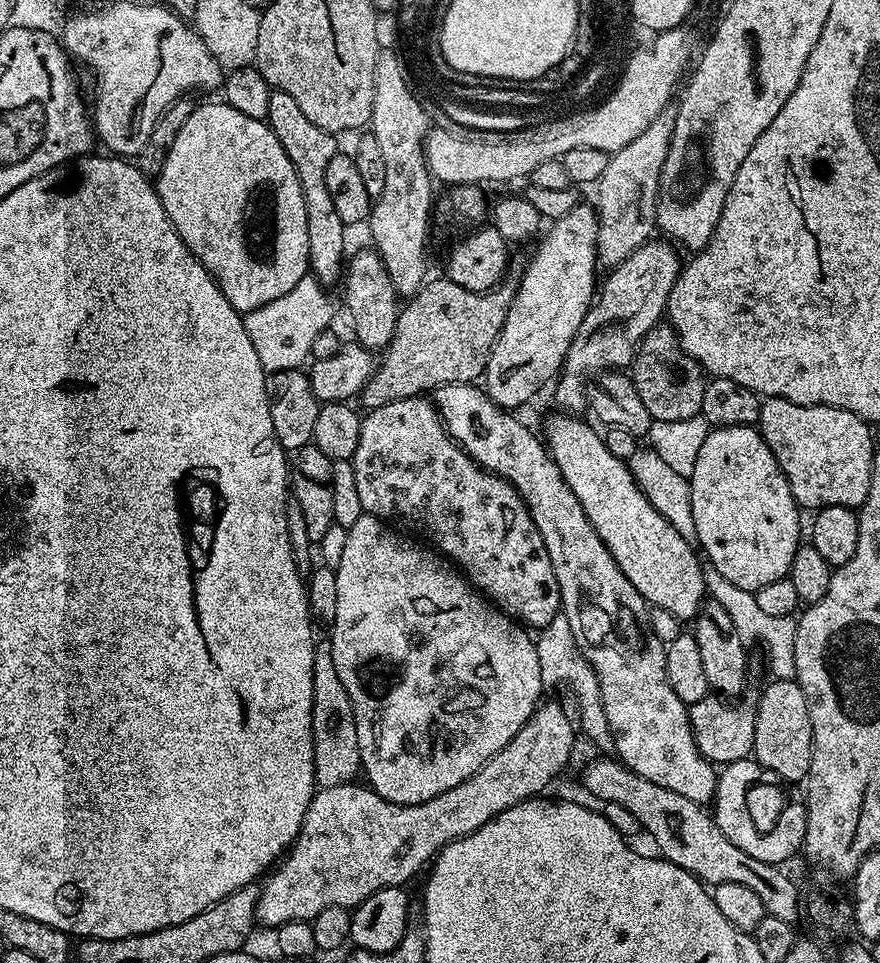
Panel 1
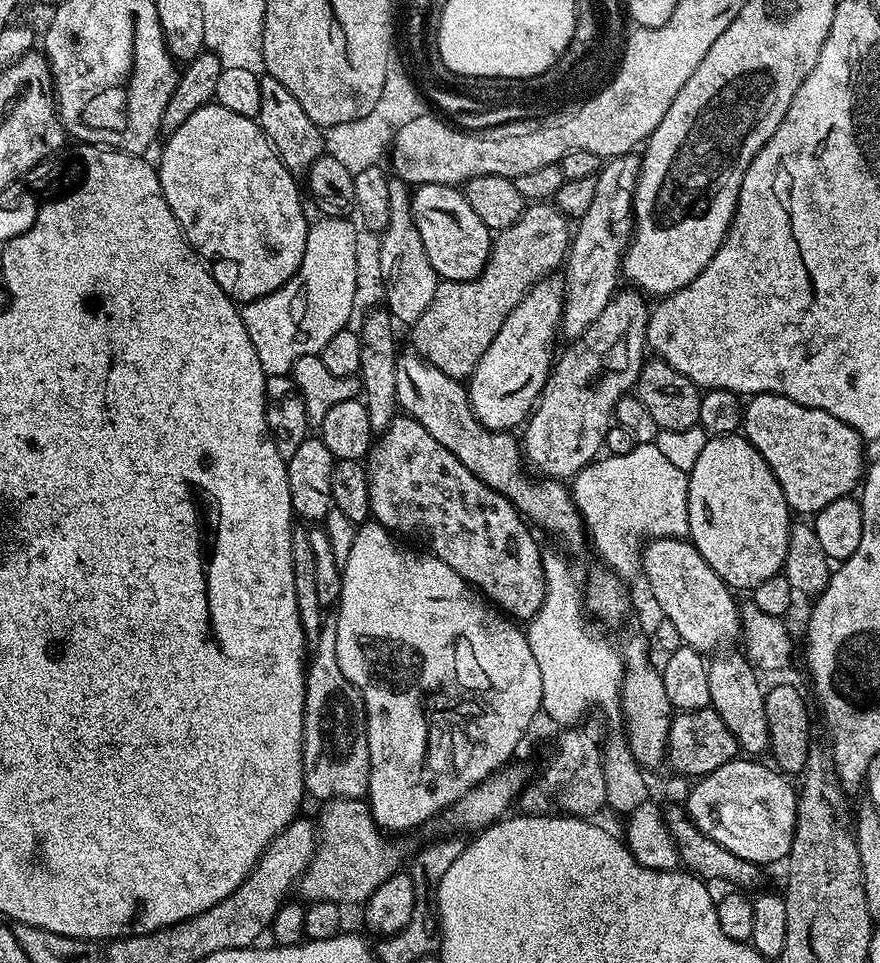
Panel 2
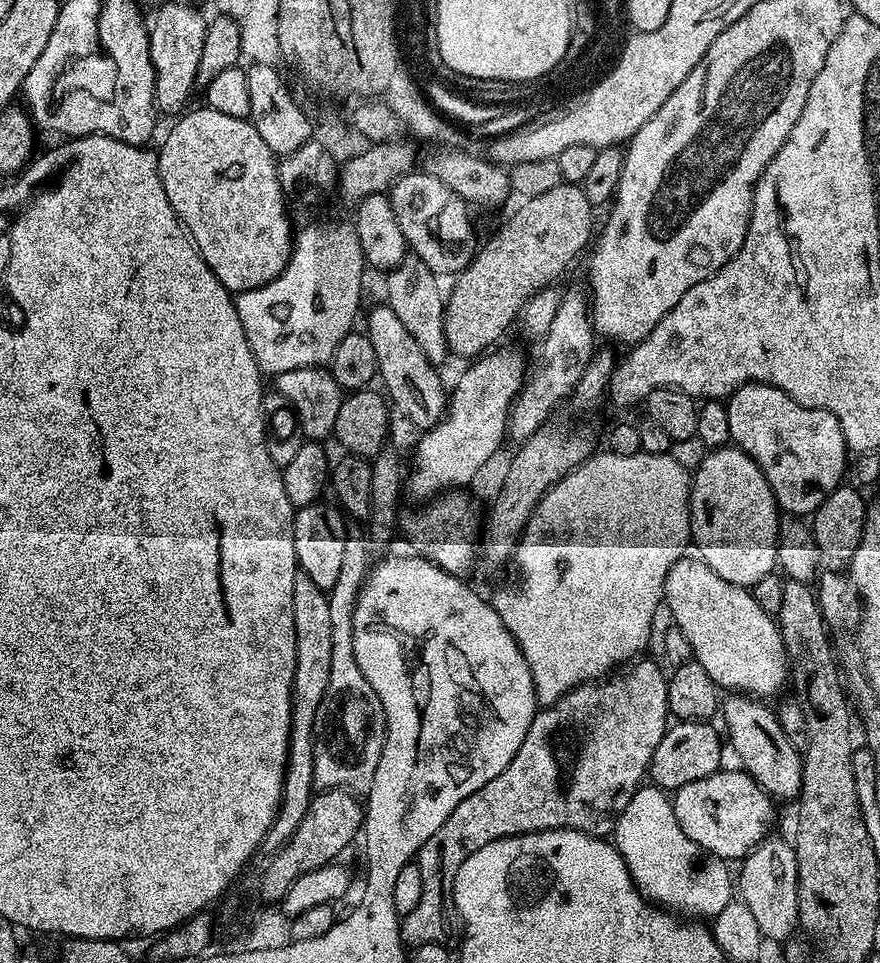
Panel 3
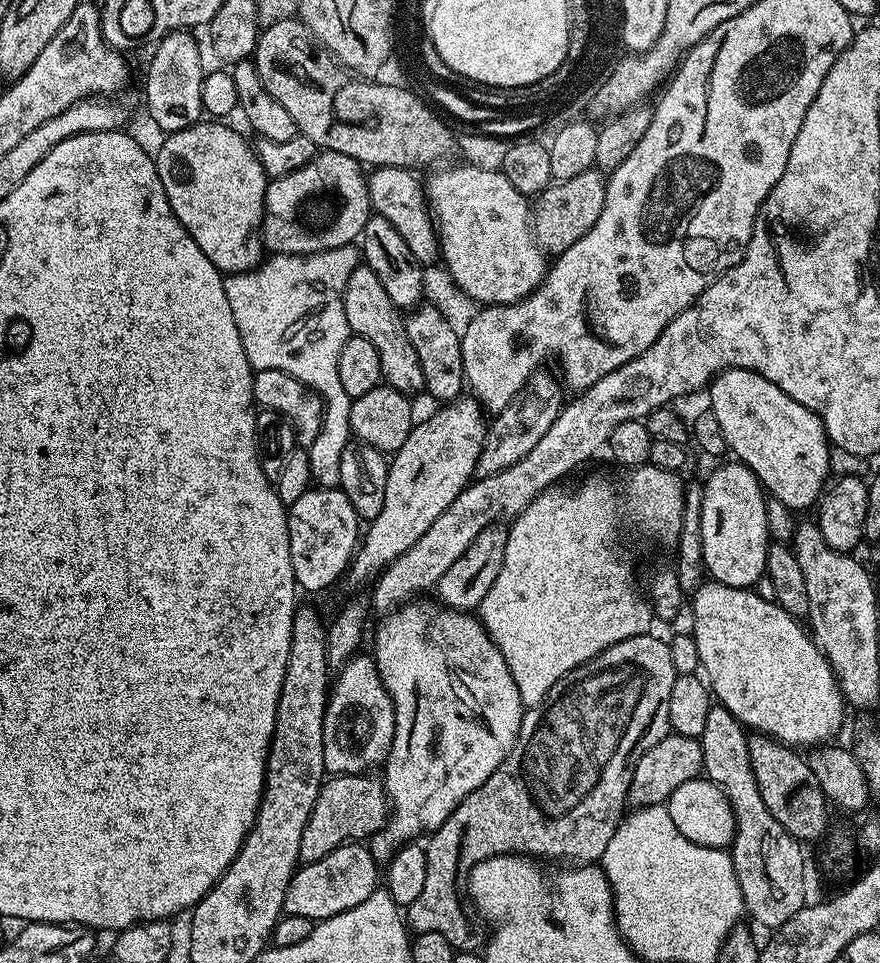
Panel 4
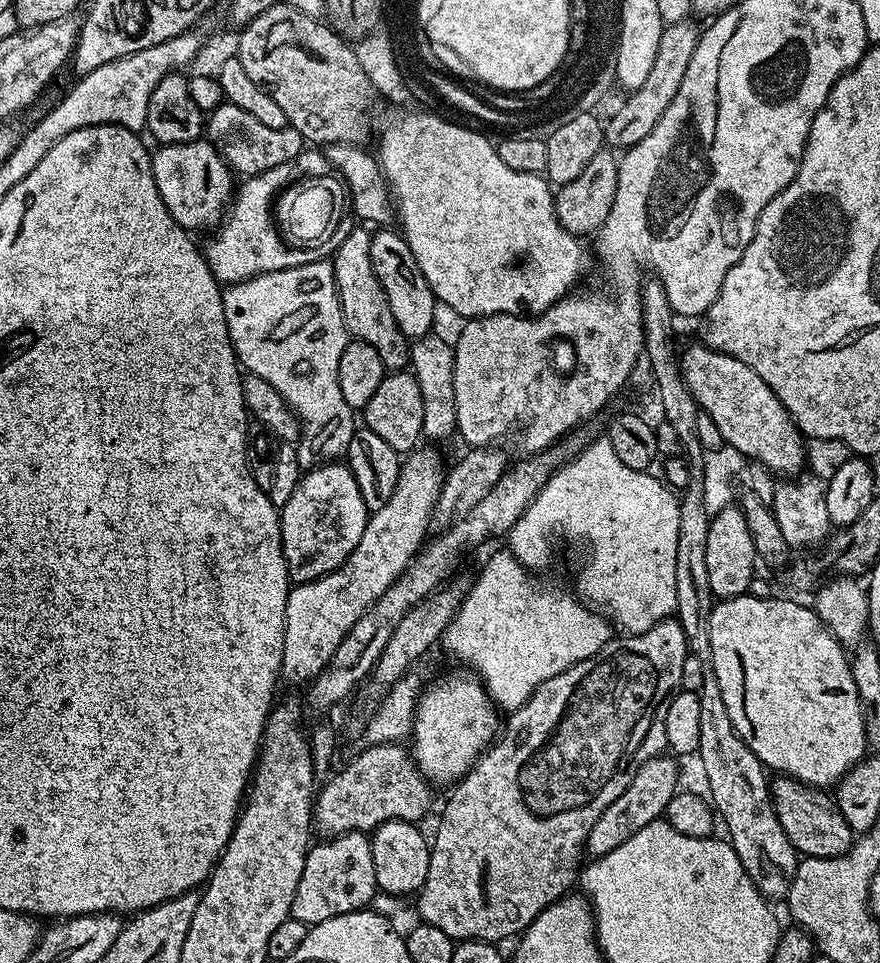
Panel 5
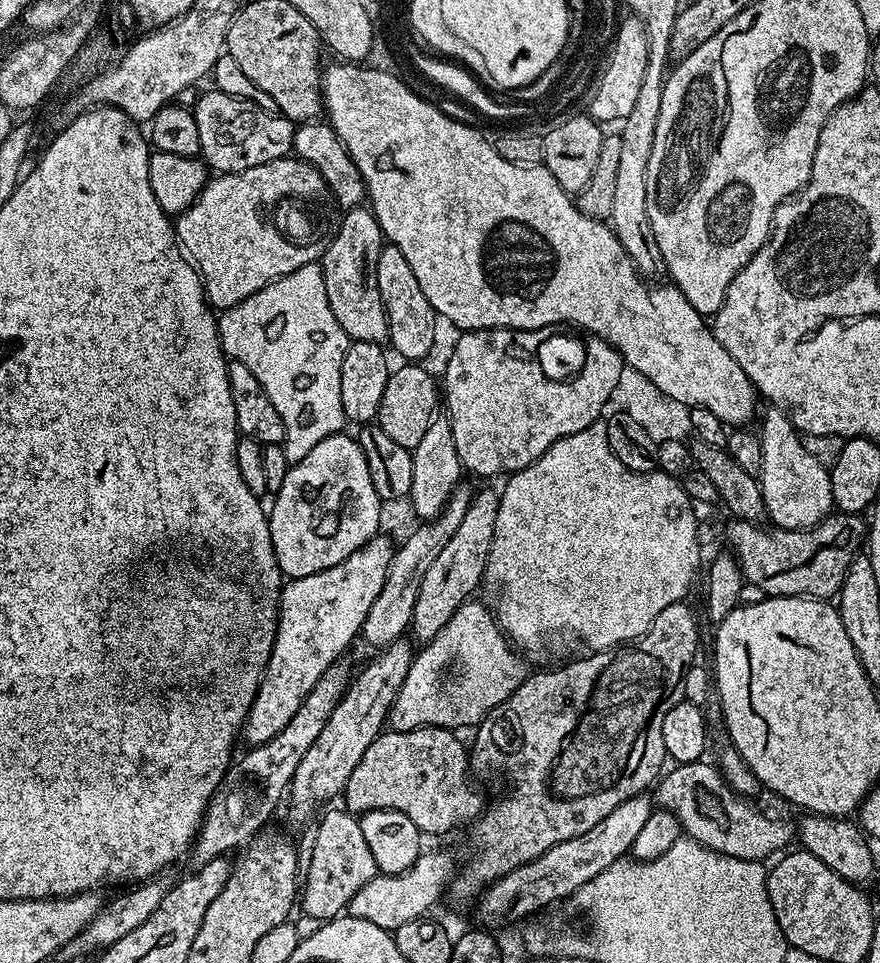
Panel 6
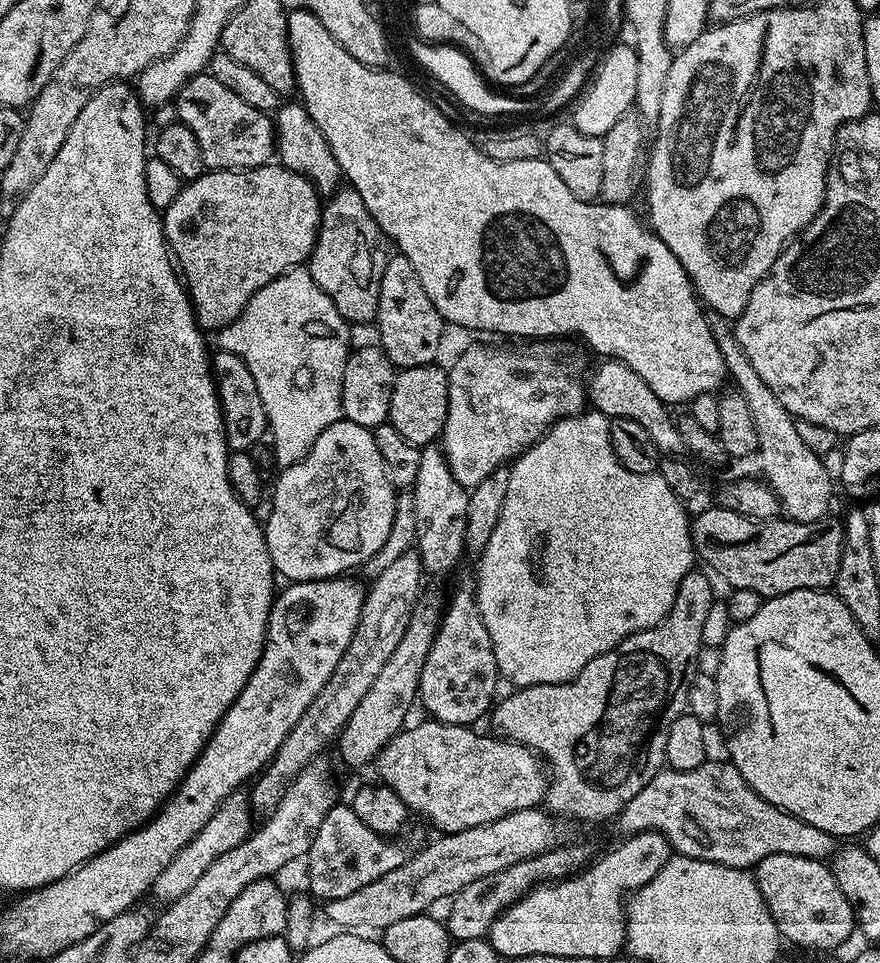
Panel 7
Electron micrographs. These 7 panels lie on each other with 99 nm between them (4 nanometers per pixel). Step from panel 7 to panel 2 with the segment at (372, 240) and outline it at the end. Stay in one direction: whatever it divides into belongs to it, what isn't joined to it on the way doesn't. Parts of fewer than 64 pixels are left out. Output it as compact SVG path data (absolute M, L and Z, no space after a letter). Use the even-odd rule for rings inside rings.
M411 350L401 351L397 355L396 366L396 403L402 409L403 415L414 417L428 433L438 438L438 442L442 442L442 446L446 446L446 450L450 450L450 454L454 454L454 458L458 458L458 462L462 462L462 466L466 466L483 484L488 484L496 492L501 492L537 529L540 527L544 532L553 532L568 548L580 548L586 544L584 520L572 500L571 491L561 481L533 478L522 455L521 441L517 437L515 440L512 437L515 435L511 431L492 432L486 426L482 426L482 422L478 422L474 414L472 403L468 401L467 387L461 381L455 380L453 376L442 374L442 370L427 364L417 352Z

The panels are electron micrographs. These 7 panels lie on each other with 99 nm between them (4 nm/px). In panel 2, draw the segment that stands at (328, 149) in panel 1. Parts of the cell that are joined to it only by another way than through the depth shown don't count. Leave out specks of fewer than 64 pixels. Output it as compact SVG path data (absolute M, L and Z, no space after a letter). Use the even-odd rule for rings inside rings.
M264 74L260 76L261 96L258 98L258 123L260 129L268 135L272 149L278 154L278 158L286 166L286 170L293 176L303 177L314 166L319 156L325 155L324 131L306 115L302 105L298 103L294 94L278 82L278 78Z

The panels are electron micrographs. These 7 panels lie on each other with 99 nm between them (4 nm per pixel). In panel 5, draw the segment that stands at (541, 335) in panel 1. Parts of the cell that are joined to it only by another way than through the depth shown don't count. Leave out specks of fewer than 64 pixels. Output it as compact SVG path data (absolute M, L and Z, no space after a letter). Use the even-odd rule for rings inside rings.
M417 447L401 463L398 486L394 486L390 502L386 502L382 510L369 515L366 530L362 530L362 538L358 538L358 546L354 546L354 550L344 559L342 566L338 566L333 572L327 572L322 578L297 584L289 591L284 623L284 653L280 667L280 675L285 681L288 679L292 684L304 686L315 680L317 674L330 662L334 650L338 650L338 642L342 642L342 638L350 634L350 626L354 626L354 622L358 622L358 618L362 618L362 614L366 614L366 610L374 606L374 602L378 602L382 594L386 594L386 590L396 581L396 577L408 569L417 552L424 547L430 532L432 511L440 497L440 485L444 483L446 475L446 463L444 464L443 458L432 448L435 447Z

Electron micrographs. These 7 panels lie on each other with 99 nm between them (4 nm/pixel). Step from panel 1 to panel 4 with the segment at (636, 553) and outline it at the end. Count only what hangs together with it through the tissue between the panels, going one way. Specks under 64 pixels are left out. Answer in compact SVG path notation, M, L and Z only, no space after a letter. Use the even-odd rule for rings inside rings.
M704 582L700 584L697 590L691 593L690 608L691 604L693 620L690 634L698 646L698 658L700 659L700 667L703 675L710 685L710 691L713 697L715 697L721 705L728 708L730 714L736 716L745 729L751 730L753 733L761 736L773 736L774 739L779 740L780 743L797 750L812 750L817 746L824 746L829 742L835 741L832 739L839 734L840 727L844 724L844 708L846 709L846 701L842 693L840 693L840 682L836 679L836 675L832 673L828 659L824 657L824 653L820 651L820 647L818 647L816 641L812 639L809 629L805 627L797 617L786 614L786 610L782 610L777 603L771 604L762 598L758 598L758 594L755 590L735 588L734 586L726 586L725 584L715 582Z

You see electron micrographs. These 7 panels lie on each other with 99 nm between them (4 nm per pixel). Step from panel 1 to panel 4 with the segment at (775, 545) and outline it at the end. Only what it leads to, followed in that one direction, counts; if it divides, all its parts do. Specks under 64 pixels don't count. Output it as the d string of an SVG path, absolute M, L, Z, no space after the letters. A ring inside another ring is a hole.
M731 462L703 481L701 532L707 575L715 583L751 589L764 575L770 537L764 485L744 464Z

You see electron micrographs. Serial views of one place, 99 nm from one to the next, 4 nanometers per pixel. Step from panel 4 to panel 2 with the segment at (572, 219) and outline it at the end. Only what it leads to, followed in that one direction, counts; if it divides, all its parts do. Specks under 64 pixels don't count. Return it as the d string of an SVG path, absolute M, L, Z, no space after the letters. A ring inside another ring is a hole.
M532 202L525 207L524 212L506 230L495 233L492 242L492 253L488 256L482 274L473 280L440 280L436 286L436 296L426 306L422 318L410 325L412 332L411 351L417 352L427 364L432 364L442 374L453 376L455 380L463 381L471 377L472 371L478 366L478 358L486 354L486 346L494 342L494 334L502 330L502 322L522 302L532 285L537 284L546 276L557 271L556 267L565 263L570 243L570 220L563 212L557 210L552 202Z

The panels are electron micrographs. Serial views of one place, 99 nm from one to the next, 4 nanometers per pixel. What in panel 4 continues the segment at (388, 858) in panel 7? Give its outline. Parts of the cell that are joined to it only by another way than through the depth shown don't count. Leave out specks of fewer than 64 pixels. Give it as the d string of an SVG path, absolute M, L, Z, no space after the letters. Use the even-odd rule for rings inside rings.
M360 842L344 844L318 862L297 867L290 886L286 886L283 915L299 914L302 918L319 922L359 906L376 892L376 868L378 861L373 858L371 847Z

